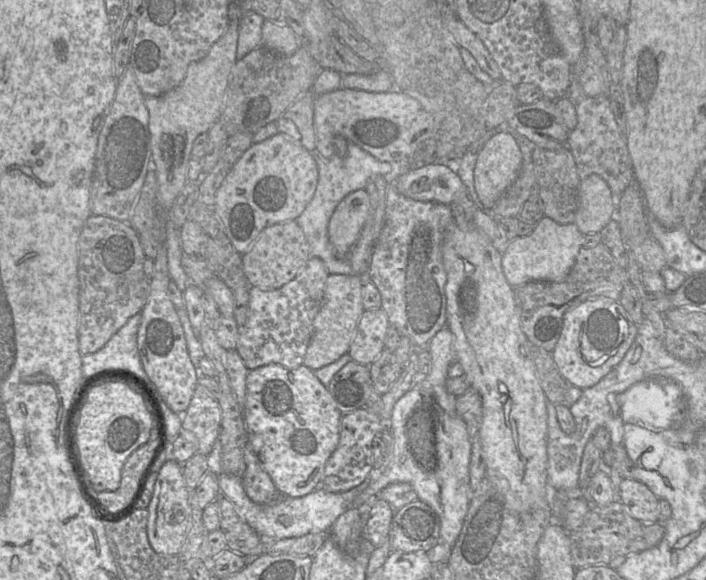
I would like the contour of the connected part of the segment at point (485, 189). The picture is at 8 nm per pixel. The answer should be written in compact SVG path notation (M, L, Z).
M498 132L485 143L474 168L474 187L484 207L493 208L517 178L521 165L518 138L511 132Z

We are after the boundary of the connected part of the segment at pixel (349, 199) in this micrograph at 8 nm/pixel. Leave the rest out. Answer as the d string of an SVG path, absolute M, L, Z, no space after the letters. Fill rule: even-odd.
M365 189L351 192L337 205L328 224L328 237L336 258L345 258L354 246L369 210L370 198Z

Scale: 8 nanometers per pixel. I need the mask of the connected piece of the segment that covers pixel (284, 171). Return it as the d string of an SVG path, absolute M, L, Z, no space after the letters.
M277 133L276 135L273 135L260 143L253 143L251 147L248 148L243 153L243 155L237 160L237 162L233 165L231 170L226 175L225 179L223 180L222 184L216 192L216 199L214 204L216 213L223 225L224 232L231 241L236 251L240 254L244 254L245 252L247 252L254 243L254 241L257 239L261 231L266 227L277 223L296 220L296 218L304 211L308 203L311 201L315 193L317 182L318 167L314 157L312 156L310 151L308 151L305 147L303 147L298 141L294 140L292 137L286 134Z

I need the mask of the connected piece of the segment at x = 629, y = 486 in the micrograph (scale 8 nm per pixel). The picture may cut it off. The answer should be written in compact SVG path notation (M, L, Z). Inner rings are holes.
M623 479L619 485L617 499L634 518L644 523L658 522L660 499L642 482Z

